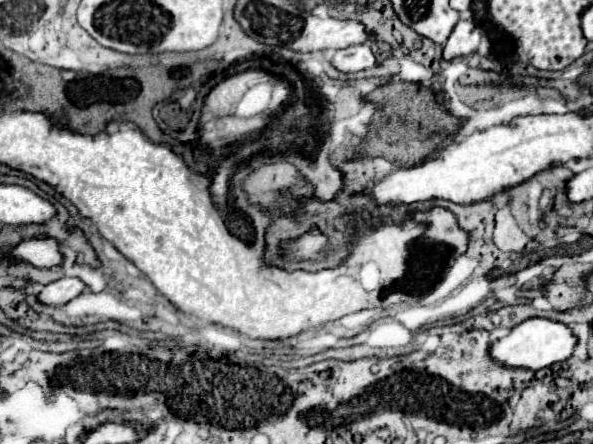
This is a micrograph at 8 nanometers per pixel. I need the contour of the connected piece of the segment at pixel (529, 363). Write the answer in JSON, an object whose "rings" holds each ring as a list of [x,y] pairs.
{"rings":[[[526,319],[520,325],[512,327],[508,335],[504,335],[502,339],[496,339],[490,343],[488,347],[488,355],[492,361],[504,365],[504,367],[518,367],[518,369],[530,369],[530,371],[538,371],[544,367],[550,367],[552,363],[560,363],[566,361],[572,351],[576,349],[576,335],[572,335],[570,327],[564,323],[556,323],[550,319]]]}

